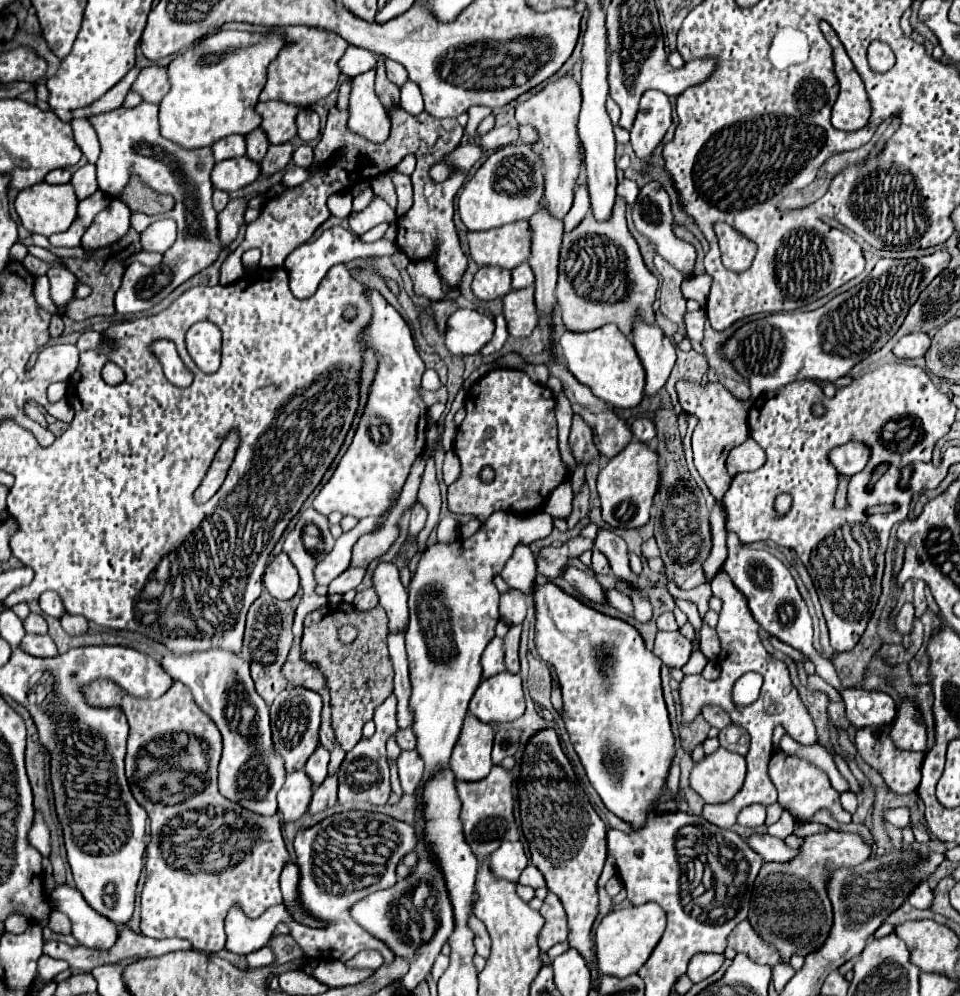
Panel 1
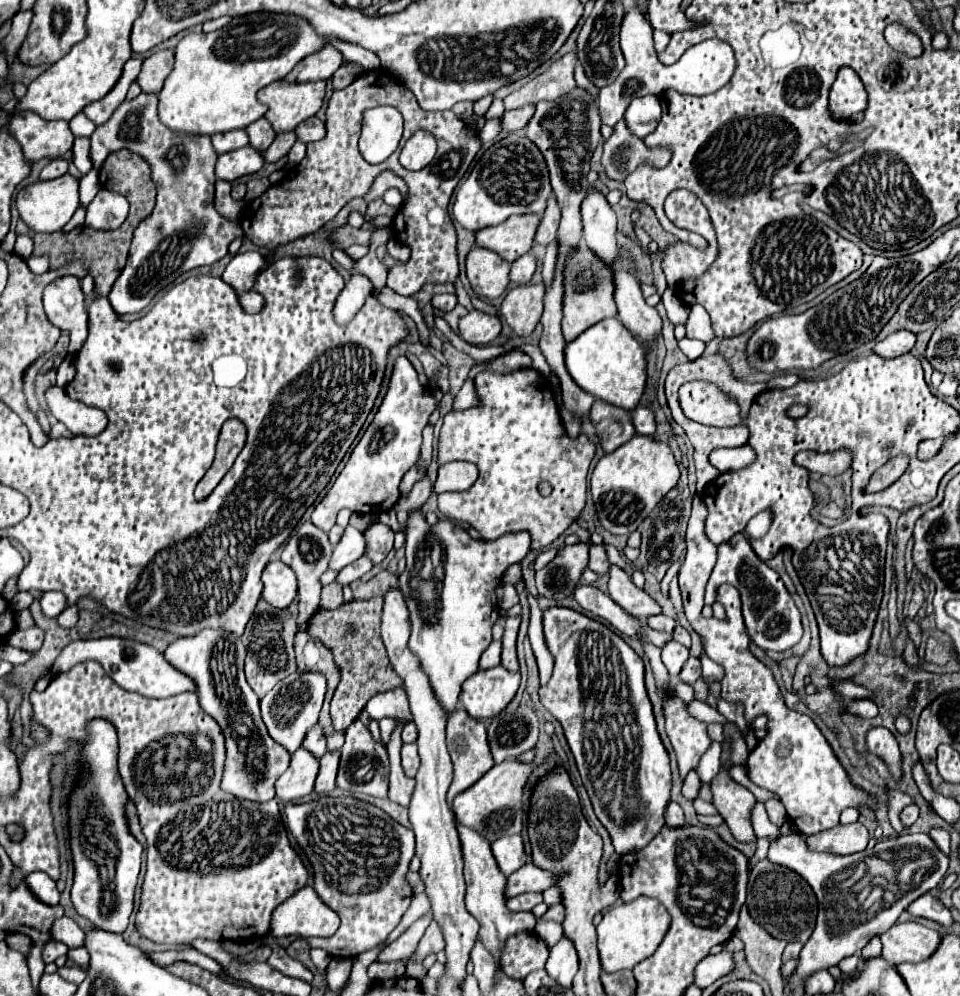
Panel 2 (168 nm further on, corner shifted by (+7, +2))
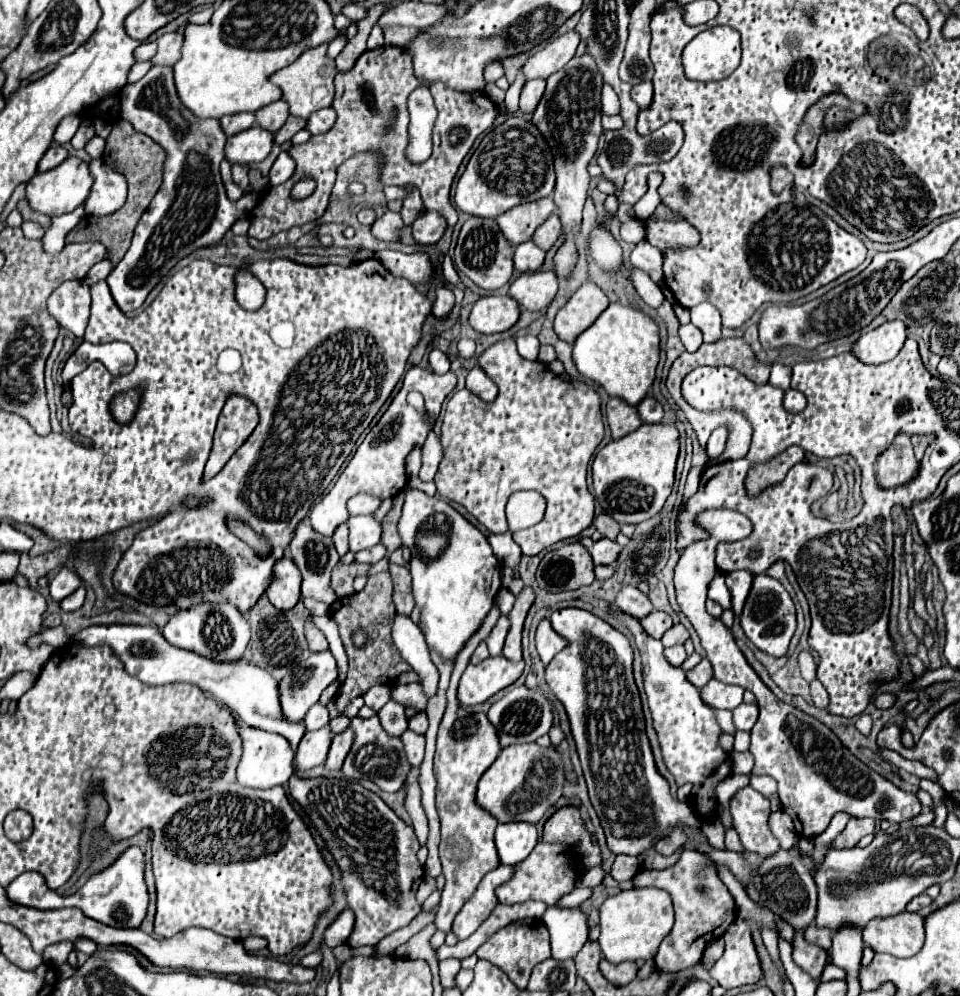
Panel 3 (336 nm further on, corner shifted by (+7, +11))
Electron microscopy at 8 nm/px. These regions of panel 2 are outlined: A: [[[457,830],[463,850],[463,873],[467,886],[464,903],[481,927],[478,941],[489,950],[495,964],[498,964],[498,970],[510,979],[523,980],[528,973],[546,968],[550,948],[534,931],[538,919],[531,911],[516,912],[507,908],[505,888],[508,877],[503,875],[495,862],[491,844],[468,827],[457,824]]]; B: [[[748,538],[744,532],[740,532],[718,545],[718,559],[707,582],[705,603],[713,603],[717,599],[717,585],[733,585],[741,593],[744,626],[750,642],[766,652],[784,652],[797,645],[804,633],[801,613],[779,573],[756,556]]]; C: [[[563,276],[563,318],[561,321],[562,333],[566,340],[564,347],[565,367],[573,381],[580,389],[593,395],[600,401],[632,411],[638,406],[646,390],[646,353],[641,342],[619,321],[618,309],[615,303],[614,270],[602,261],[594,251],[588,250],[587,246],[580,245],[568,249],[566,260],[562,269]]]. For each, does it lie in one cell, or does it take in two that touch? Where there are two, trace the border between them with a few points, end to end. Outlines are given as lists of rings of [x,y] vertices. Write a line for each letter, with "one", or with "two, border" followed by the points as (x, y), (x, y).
A: two, border (533, 930), (513, 934), (503, 944), (502, 951), (499, 954), (501, 970)
B: one
C: two, border (617, 317), (603, 318), (583, 330), (575, 338), (566, 342)

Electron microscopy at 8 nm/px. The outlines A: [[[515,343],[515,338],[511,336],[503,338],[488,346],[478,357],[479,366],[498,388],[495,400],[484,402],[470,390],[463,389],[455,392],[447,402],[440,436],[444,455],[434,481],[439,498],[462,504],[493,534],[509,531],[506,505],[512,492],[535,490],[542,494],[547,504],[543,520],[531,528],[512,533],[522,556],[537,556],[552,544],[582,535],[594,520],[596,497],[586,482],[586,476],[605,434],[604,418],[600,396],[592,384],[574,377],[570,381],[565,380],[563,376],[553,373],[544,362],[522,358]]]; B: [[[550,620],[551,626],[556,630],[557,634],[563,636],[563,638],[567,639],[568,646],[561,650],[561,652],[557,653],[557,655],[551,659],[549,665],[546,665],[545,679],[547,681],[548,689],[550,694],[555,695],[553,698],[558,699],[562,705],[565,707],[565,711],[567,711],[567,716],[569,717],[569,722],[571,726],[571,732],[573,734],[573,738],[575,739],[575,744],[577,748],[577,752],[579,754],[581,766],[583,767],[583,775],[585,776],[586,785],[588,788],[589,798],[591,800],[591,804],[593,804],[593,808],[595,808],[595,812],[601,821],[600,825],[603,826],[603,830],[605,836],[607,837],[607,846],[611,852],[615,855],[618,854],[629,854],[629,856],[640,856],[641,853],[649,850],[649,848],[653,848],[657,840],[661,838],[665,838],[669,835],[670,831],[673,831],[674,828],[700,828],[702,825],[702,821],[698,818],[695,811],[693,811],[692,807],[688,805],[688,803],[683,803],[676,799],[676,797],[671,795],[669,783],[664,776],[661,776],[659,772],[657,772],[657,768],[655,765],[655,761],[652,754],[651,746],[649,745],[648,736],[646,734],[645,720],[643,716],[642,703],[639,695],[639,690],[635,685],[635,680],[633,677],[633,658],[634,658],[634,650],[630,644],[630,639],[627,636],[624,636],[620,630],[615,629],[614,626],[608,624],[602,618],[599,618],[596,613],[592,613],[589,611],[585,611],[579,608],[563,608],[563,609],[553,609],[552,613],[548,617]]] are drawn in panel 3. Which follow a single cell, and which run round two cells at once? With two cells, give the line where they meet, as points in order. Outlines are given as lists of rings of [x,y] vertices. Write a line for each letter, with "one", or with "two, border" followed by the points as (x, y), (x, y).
A: one
B: one

